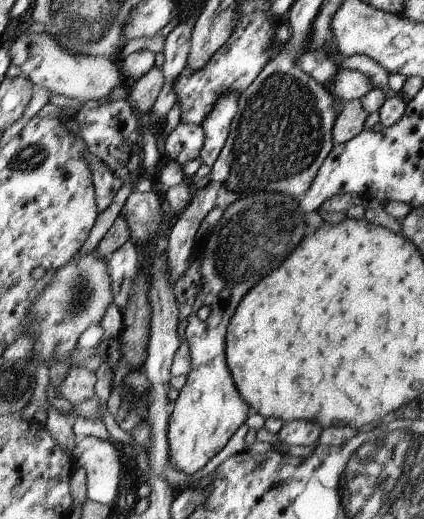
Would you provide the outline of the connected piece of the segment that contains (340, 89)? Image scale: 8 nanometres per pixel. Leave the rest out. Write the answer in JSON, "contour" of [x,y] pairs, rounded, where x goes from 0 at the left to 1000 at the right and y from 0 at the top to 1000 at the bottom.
{"contour":[[[802,129],[769,170],[804,195],[823,197],[861,185],[882,170],[870,150],[854,139]]]}

